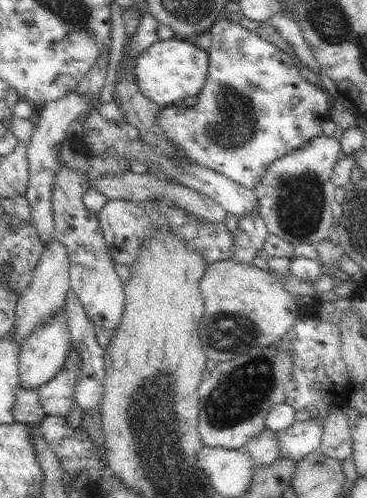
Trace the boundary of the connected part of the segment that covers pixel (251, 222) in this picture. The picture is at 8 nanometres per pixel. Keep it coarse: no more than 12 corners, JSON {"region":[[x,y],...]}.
{"region":[[260,211],[239,218],[235,261],[263,252],[267,227]]}

